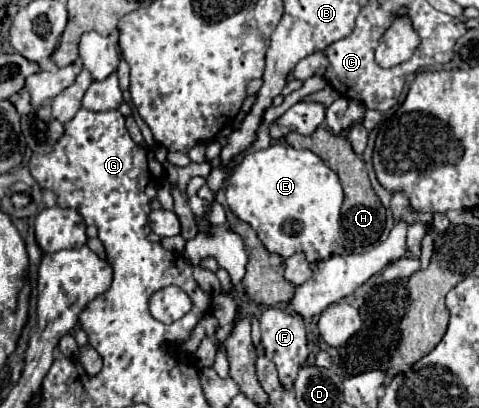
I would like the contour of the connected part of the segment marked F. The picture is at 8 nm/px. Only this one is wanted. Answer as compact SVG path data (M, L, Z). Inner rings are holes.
M268 307L260 315L260 331L262 331L264 353L270 361L274 361L282 387L292 389L298 371L308 365L308 355L310 355L310 341L308 341L304 319L298 313L286 313L278 307Z

